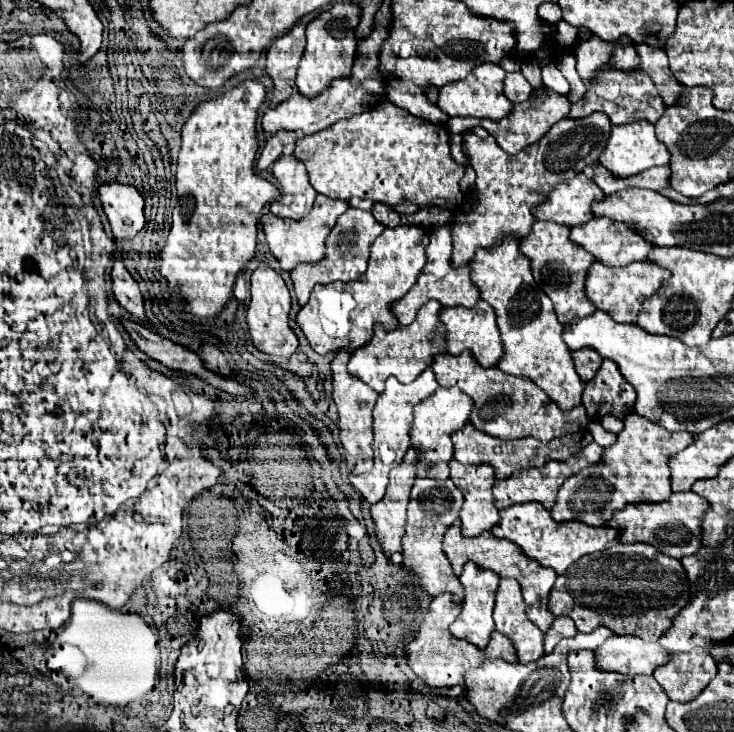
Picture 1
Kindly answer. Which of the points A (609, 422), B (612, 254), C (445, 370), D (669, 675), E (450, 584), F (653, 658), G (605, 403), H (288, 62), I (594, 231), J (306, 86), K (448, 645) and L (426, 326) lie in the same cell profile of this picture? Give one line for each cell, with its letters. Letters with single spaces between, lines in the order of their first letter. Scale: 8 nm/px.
A
B I
C
D
E
F
G
H
J
K
L

